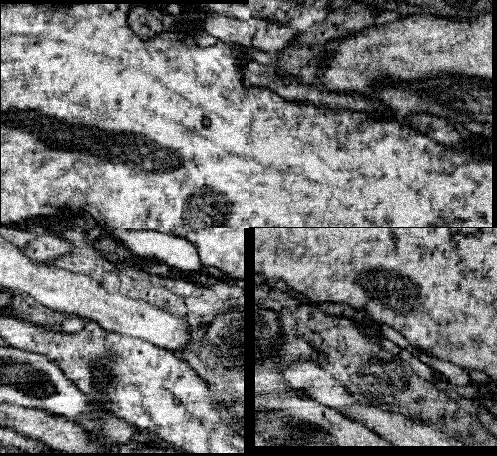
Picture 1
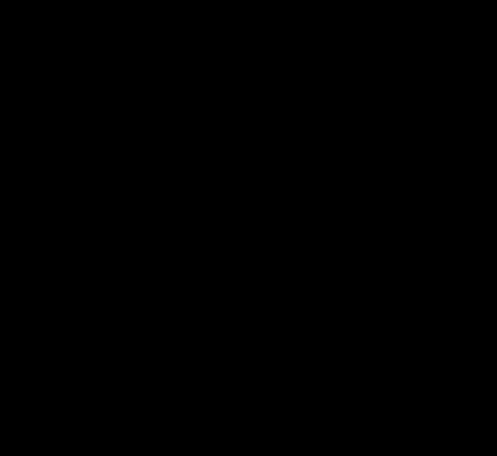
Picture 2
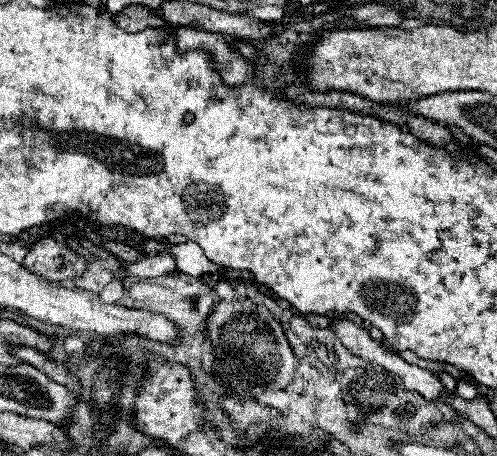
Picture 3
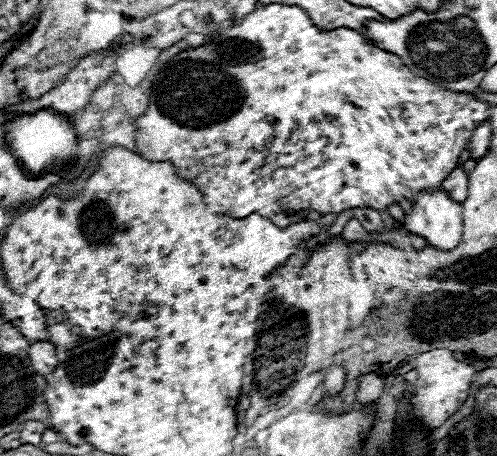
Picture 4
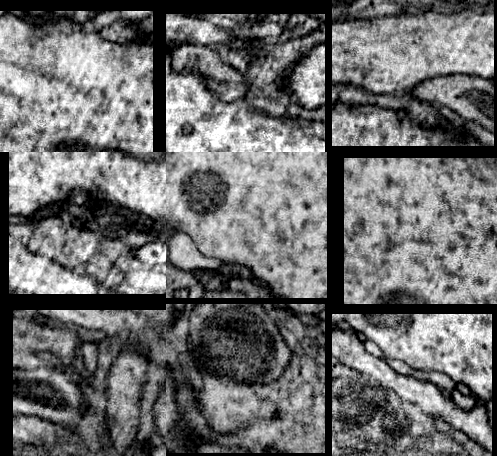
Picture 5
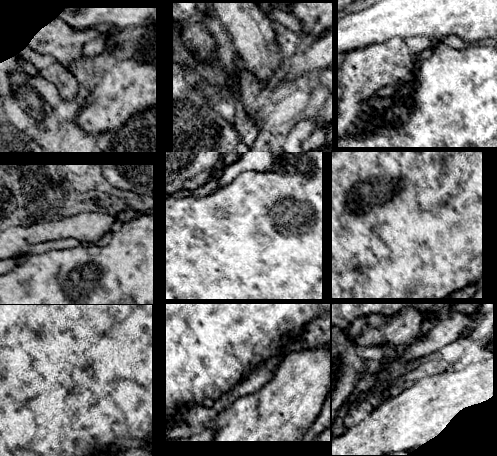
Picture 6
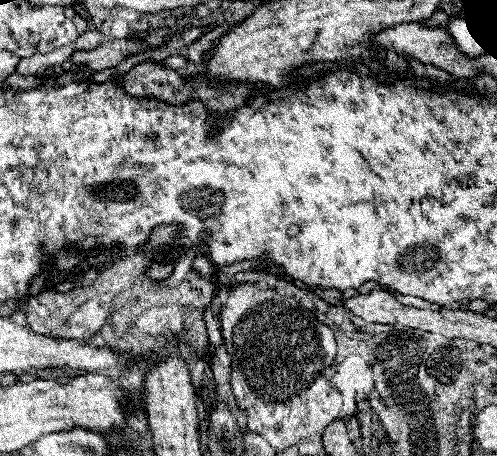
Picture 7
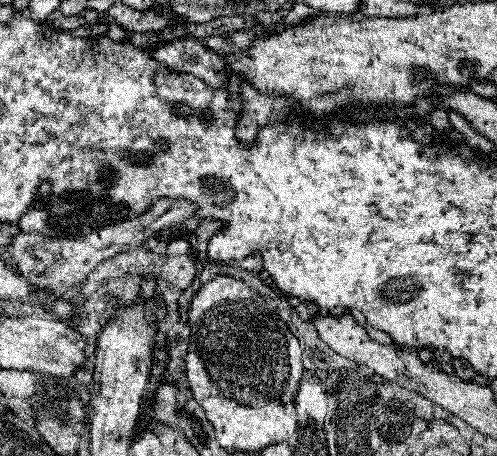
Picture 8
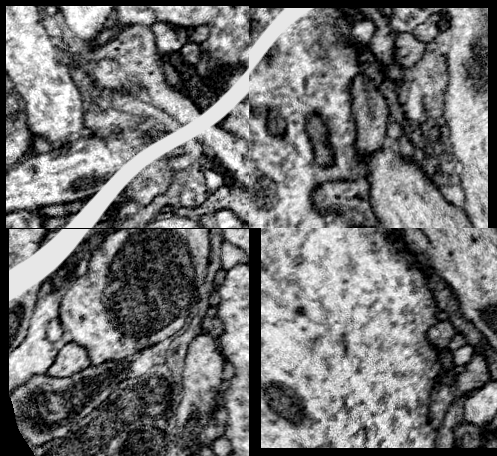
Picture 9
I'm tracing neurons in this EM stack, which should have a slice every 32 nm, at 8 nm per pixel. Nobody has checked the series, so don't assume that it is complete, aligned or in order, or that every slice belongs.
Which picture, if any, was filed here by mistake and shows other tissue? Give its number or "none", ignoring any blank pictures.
4

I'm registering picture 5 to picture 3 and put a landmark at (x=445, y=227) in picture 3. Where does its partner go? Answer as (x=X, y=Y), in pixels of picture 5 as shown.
(x=456, y=229)

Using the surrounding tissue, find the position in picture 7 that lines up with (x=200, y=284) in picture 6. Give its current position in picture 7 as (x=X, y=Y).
(x=320, y=180)

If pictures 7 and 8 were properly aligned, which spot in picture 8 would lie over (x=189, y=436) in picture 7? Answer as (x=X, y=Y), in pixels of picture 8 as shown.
(x=131, y=390)

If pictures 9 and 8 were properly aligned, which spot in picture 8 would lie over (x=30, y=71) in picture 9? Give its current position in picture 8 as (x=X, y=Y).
(x=19, y=349)

